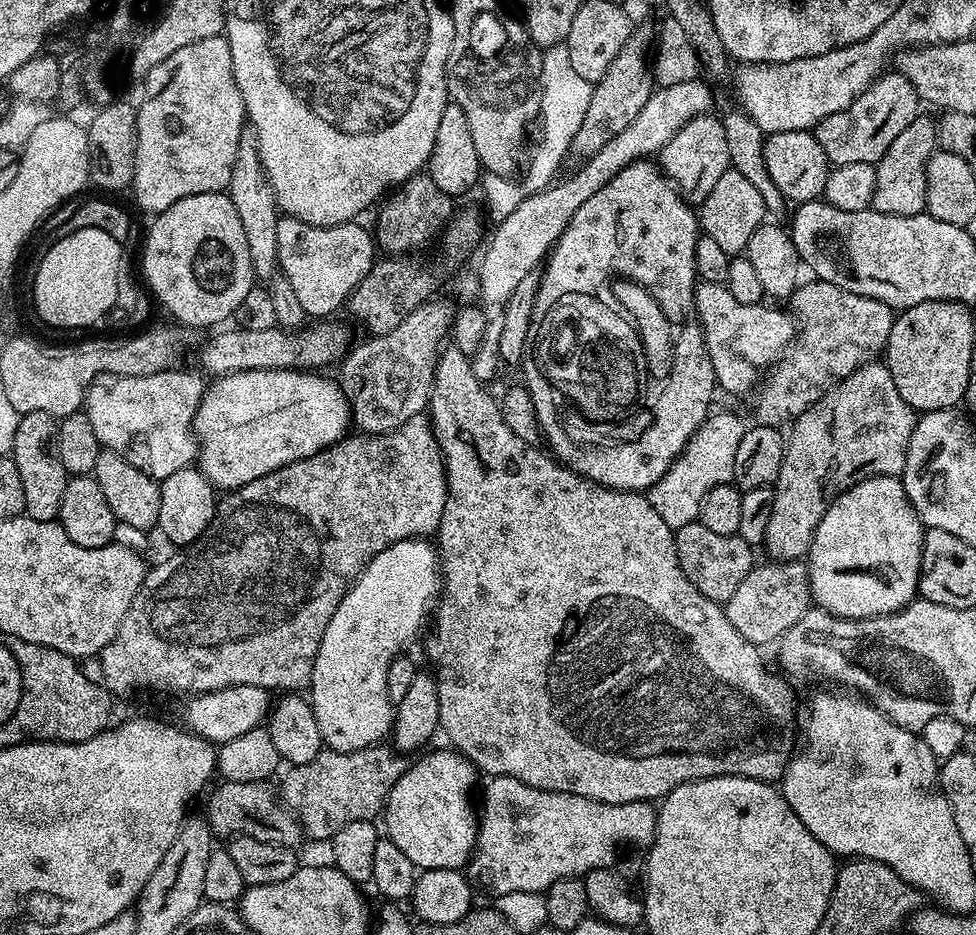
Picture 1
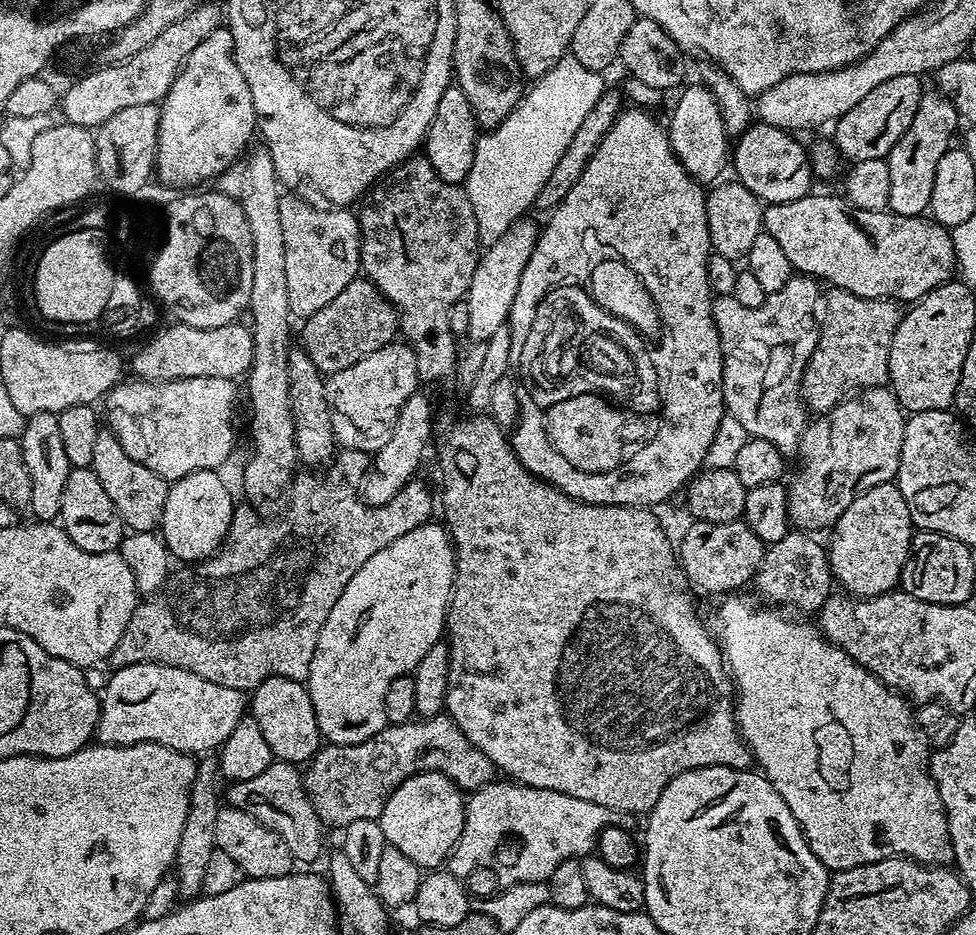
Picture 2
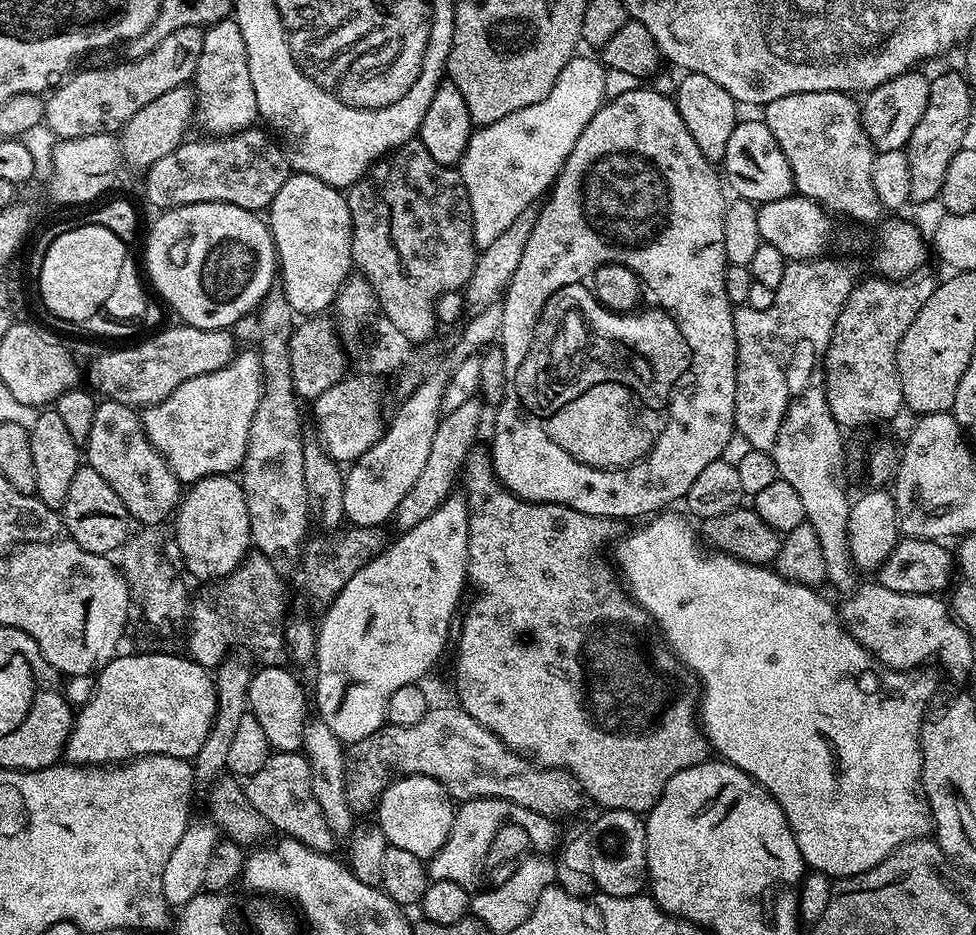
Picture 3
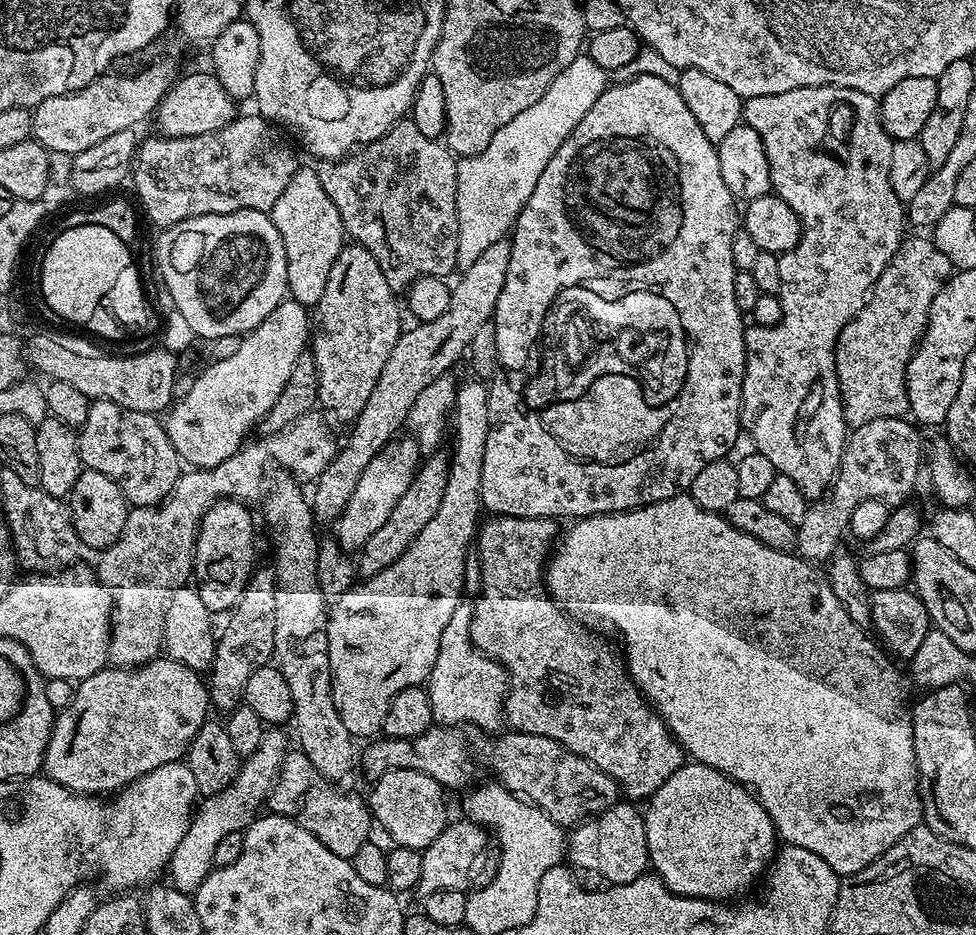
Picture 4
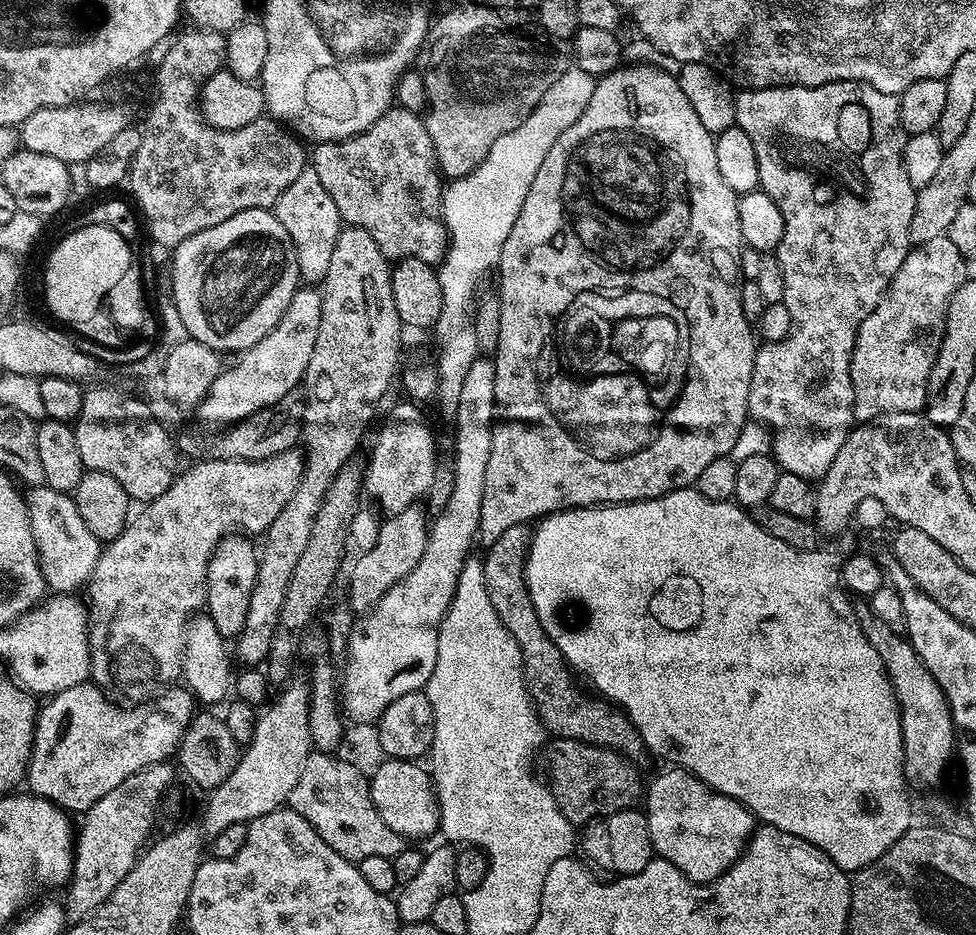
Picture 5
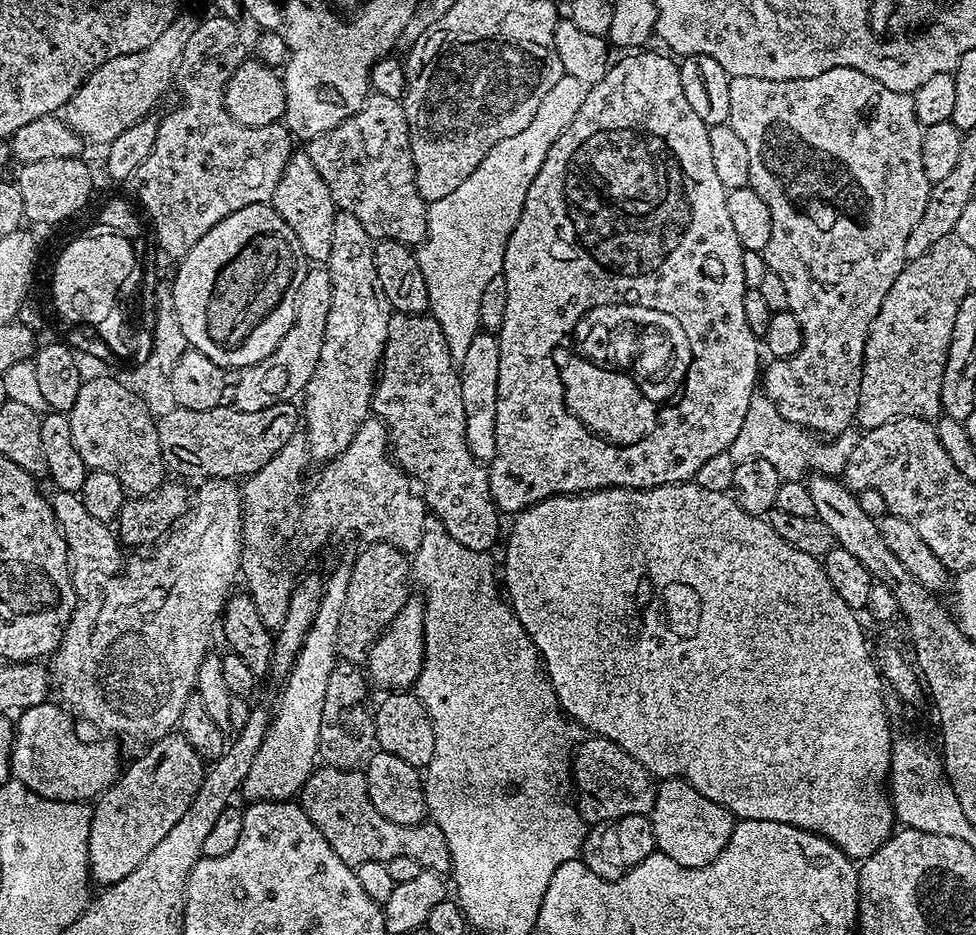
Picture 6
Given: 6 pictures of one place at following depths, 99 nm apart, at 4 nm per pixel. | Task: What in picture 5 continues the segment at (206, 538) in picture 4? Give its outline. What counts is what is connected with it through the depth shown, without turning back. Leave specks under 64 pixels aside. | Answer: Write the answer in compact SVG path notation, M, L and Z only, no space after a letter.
M229 534L216 545L208 563L208 602L206 615L218 626L218 634L234 638L246 622L246 610L250 610L250 590L254 590L257 549L247 535Z

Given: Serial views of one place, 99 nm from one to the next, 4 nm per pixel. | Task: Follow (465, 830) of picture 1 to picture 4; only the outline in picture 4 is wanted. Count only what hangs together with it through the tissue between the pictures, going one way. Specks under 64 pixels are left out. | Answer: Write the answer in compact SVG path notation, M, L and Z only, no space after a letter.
M390 770L386 774L375 777L370 799L370 811L373 821L384 827L386 835L392 839L393 845L402 848L424 849L442 834L446 817L444 817L444 796L446 789L434 778L422 774L418 770Z

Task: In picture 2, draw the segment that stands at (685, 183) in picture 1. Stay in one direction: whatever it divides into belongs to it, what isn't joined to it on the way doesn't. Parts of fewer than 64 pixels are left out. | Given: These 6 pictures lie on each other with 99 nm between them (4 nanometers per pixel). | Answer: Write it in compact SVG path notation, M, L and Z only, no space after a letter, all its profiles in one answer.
M699 82L690 84L679 93L681 96L676 100L672 121L667 121L668 140L682 166L686 166L686 170L694 179L701 182L716 182L723 177L720 175L723 174L724 167L729 167L730 164L730 138L724 129L722 114L718 110L714 94L710 94L710 90Z

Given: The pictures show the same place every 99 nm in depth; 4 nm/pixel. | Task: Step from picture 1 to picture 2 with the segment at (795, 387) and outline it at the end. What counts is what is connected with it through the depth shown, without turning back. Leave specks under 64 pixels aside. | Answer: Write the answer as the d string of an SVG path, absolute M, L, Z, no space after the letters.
M832 288L829 293L829 296L827 293L822 300L822 323L816 349L812 359L803 369L804 381L801 379L798 384L803 403L816 414L830 411L833 406L857 390L879 388L888 384L890 342L894 342L894 330L898 330L898 322L902 315L901 305L895 300L862 298L841 288Z

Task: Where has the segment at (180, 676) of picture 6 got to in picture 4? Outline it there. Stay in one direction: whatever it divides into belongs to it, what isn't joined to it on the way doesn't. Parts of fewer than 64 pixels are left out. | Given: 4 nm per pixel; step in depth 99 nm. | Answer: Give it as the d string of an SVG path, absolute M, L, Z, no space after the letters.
M313 410L306 413L302 418L298 418L294 423L284 429L283 432L275 436L266 436L257 439L257 444L252 444L253 442L245 443L243 448L240 448L233 454L230 458L226 458L226 462L218 462L218 466L213 468L192 468L191 470L181 471L178 482L174 482L174 490L170 490L168 497L162 501L160 504L154 505L153 508L132 508L129 511L128 517L126 518L126 526L122 526L122 534L118 534L118 542L114 542L109 548L103 549L99 553L100 561L94 564L94 571L96 577L102 581L108 587L108 592L112 596L112 637L108 643L108 659L117 668L140 668L144 664L149 664L151 660L157 659L161 655L162 645L164 642L164 625L162 623L162 612L159 607L152 608L152 600L156 600L160 596L160 591L165 588L165 590L171 590L173 588L183 588L189 583L190 577L194 572L194 557L196 555L196 530L200 526L200 519L206 514L206 510L210 510L210 506L215 504L217 500L242 500L245 502L253 502L252 500L259 501L261 497L265 495L266 483L264 484L264 471L267 470L271 464L277 464L280 468L285 468L287 475L291 479L297 482L305 482L304 480L309 480L309 482L315 482L318 480L319 476L328 466L330 466L333 458L335 458L338 451L338 442L336 444L336 436L332 433L332 428L323 420L325 417L321 415L319 411Z

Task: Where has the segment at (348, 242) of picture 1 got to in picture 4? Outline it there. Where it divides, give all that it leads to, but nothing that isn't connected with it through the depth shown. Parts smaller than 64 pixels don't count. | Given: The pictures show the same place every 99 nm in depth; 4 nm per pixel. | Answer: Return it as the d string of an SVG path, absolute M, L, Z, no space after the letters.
M297 167L294 178L290 178L286 190L282 190L278 202L270 209L270 215L278 234L282 234L282 246L286 246L288 296L305 306L319 304L330 268L346 246L346 233L338 206L322 190L315 167Z

